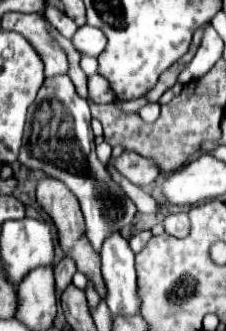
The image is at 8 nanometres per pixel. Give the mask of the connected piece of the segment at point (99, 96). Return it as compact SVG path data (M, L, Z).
M102 75L88 77L88 93L94 103L112 103L114 101L114 91L110 91L110 83L106 83L106 79L102 79Z

